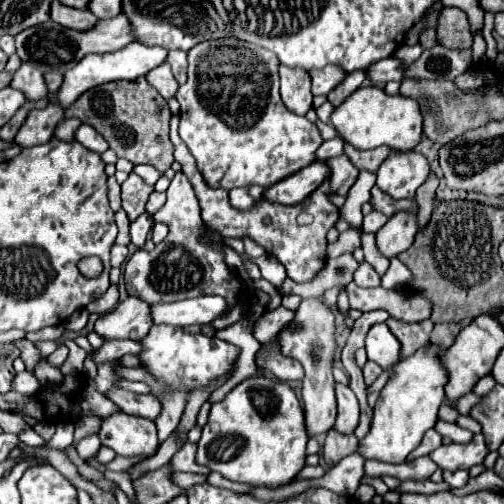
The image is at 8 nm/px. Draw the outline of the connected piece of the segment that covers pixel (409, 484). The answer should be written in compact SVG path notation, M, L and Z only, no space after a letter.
M431 480L425 481L405 481L402 482L399 488L396 489L398 492L407 493L420 493L420 494L433 494L438 491L448 491L450 490L450 486L445 483L434 483Z

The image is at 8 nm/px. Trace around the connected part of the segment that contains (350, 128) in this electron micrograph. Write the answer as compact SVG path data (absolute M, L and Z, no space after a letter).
M379 86L357 88L341 106L331 114L331 126L337 134L359 150L371 150L377 146L389 146L399 152L413 150L423 138L423 116L417 102L409 96L387 94Z

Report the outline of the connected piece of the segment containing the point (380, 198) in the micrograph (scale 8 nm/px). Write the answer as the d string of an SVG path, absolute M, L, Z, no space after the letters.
M373 186L371 190L371 204L377 212L383 212L385 216L395 216L397 212L413 212L417 214L419 204L415 198L405 198L405 200L393 200L391 196L385 196L385 192L381 192L377 186Z

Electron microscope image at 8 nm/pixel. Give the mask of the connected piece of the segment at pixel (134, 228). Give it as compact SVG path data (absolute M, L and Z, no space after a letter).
M145 212L141 214L137 220L131 222L131 242L137 246L137 248L143 248L145 246L145 240L147 240L147 234L149 234L149 228L151 228L151 216Z

